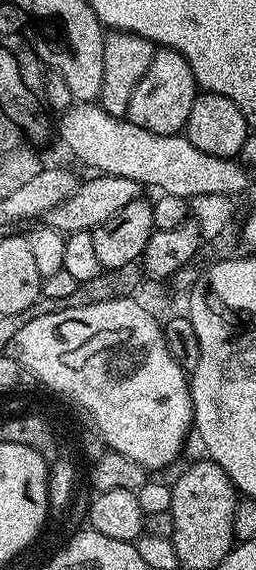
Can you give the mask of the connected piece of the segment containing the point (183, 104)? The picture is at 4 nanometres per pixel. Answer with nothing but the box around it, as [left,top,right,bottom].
[127,48,198,136]

